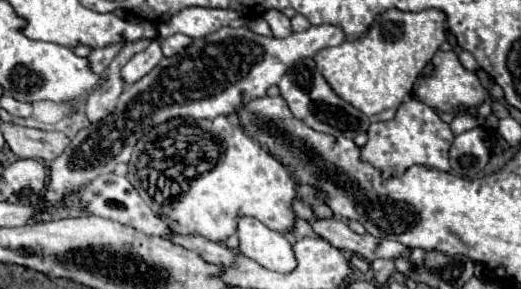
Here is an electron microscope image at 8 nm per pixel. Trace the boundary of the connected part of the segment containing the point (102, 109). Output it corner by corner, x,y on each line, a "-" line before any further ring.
138,41
138,43
128,43
126,47
122,47
122,51
114,57
114,61
110,63
110,67
104,73
104,83
100,87
96,87
96,91
92,91
86,99
86,115
90,119
90,123
96,123
100,119
104,119
108,113
114,111
118,97
122,93
124,87
124,79
120,79
120,71
122,67
130,61
132,55
144,51
148,47
148,41

